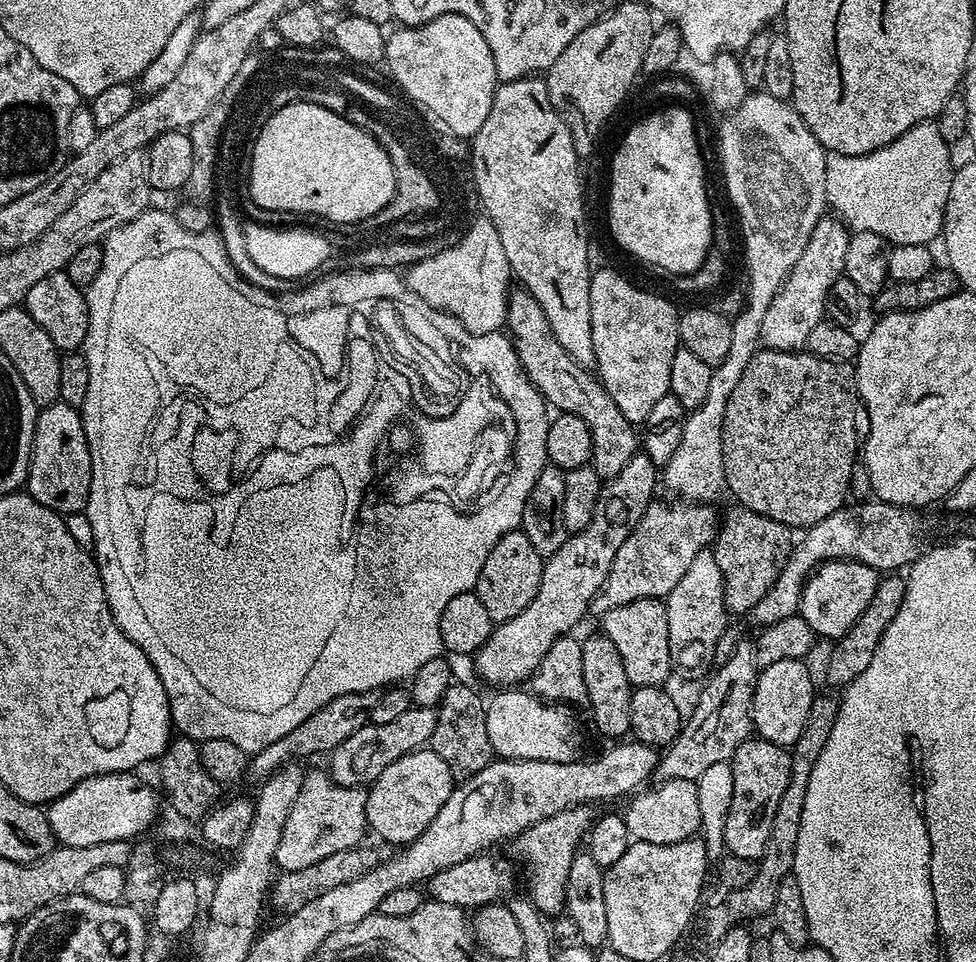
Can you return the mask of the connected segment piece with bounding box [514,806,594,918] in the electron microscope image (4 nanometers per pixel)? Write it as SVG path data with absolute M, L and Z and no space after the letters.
M588 806L563 808L558 814L530 826L515 837L516 856L524 863L524 876L528 879L527 899L540 912L541 917L556 916L565 911L567 902L566 886L570 873L570 862L574 854L581 851L589 829L593 825L594 814Z

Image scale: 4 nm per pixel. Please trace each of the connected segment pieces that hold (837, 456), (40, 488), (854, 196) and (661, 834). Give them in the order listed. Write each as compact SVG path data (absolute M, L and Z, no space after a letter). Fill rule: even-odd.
M764 348L757 351L756 355L750 358L749 365L742 373L742 378L738 381L738 386L735 387L734 392L726 403L725 418L722 422L722 462L724 463L724 483L727 491L732 491L732 496L736 499L735 503L741 508L749 508L758 514L762 514L766 518L774 518L774 522L782 522L786 527L793 530L807 530L814 527L818 522L822 522L822 518L830 518L830 514L834 514L839 508L845 507L848 496L848 491L852 488L852 471L858 468L858 440L856 444L856 408L861 407L862 401L859 392L856 391L856 370L851 363L841 362L838 360L827 360L821 356L816 356L813 352L807 350L797 350L795 352L783 352L777 348Z
M57 402L37 411L26 492L65 518L87 509L92 498L92 455L81 409Z
M935 123L915 124L906 134L894 142L861 156L843 156L837 152L826 155L826 194L827 207L832 209L839 219L853 233L872 231L886 240L889 245L927 244L941 235L944 226L944 214L948 210L948 195L954 175L954 163L948 155L950 145L938 134Z
M665 780L655 786L657 788L649 787L633 795L628 809L622 812L626 830L629 831L631 839L651 844L677 844L683 840L693 839L701 831L702 822L696 781Z

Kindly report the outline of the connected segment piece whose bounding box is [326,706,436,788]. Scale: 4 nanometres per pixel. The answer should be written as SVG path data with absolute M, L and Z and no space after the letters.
M413 706L402 714L402 718L394 718L394 722L364 724L362 730L354 730L346 742L342 742L327 757L326 771L335 784L344 788L360 788L371 786L378 774L386 770L386 766L398 762L406 754L418 751L431 741L436 725L436 708L417 708Z

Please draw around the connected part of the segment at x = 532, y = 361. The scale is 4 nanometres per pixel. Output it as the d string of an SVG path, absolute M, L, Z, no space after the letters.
M517 290L509 295L506 332L514 341L520 366L539 395L541 397L544 395L556 407L557 413L569 412L580 416L590 426L591 467L596 469L601 481L613 480L638 451L637 425L631 424L626 414L618 410L614 398L610 398L610 394L599 379L587 369L578 366L578 362L574 362L574 358L570 358L566 350L558 346L558 342L553 339L548 330L548 324L542 314L542 306L538 306L538 302L529 292Z

